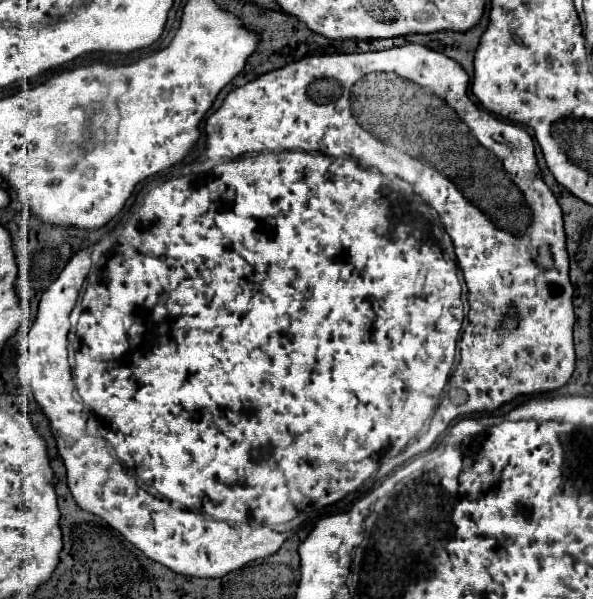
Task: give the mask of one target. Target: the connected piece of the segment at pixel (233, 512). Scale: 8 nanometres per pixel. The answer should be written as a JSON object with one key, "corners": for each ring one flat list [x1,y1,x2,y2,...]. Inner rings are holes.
{"corners":[[404,44,404,46,398,46,398,48,390,48,390,50,380,50,380,52,366,52,366,54,330,54,330,56,328,56,328,54,324,54,324,56,306,56,306,58,302,58,302,60,298,60,298,62,292,62,292,64,286,64,286,66,284,66,284,68,278,68,278,70,272,70,272,72,268,72,268,74,262,74,262,76,258,76,258,78,256,78,256,80,252,80,252,82,246,82,246,84,244,84,244,86,238,86,238,88,236,88,236,90,232,90,232,92,230,92,230,94,228,94,228,96,226,96,226,98,224,98,224,104,222,104,222,106,220,106,220,108,218,108,218,110,216,110,216,112,214,112,214,114,212,114,212,116,210,116,210,118,206,118,206,122,204,122,204,130,206,130,206,146,204,146,204,149,203,149,203,150,202,150,202,151,200,151,200,154,199,154,199,156,198,156,198,157,197,157,197,159,195,159,195,160,194,160,194,162,193,162,193,163,191,163,191,164,189,164,189,165,187,165,187,166,186,166,186,168,185,168,185,171,186,171,186,172,184,172,184,175,183,175,183,176,180,176,180,178,176,178,176,177,172,177,172,178,171,178,171,177,170,177,170,176,167,176,167,177,165,177,165,180,164,180,164,177,157,177,157,178,154,178,154,179,152,179,152,180,150,180,150,181,149,181,149,182,147,182,147,183,145,183,145,184,144,184,144,185,143,185,143,187,142,187,142,188,141,188,141,189,140,189,140,191,139,191,139,192,138,192,138,193,137,193,137,194,136,194,136,198,135,198,135,201,134,201,134,204,133,204,133,205,132,205,132,206,131,206,131,208,130,208,130,210,129,210,129,211,130,211,130,212,132,212,132,207,133,207,133,206,135,206,135,212,134,212,134,214,133,214,133,213,127,213,127,217,128,217,128,216,130,216,130,217,131,217,131,218,130,218,130,219,127,219,127,220,126,220,126,218,125,218,125,219,121,219,121,220,122,220,122,221,119,221,119,223,118,223,118,224,117,224,117,226,116,226,116,229,115,229,115,230,113,230,113,231,111,231,111,232,109,232,109,233,108,233,108,234,107,234,107,235,106,235,106,237,104,237,104,238,103,238,103,239,101,239,101,240,100,240,100,241,98,241,98,242,96,242,96,243,94,243,94,244,92,244,92,245,90,245,90,246,92,246,92,247,93,247,93,249,92,249,92,250,90,250,90,248,86,248,86,250,80,250,80,252,76,252,76,254,74,254,74,256,72,256,72,258,70,258,70,262,68,262,68,264,66,264,66,266,64,266,64,270,62,270,62,272,60,272,60,276,58,276,58,278,56,278,56,280,54,280,54,282,52,282,52,284,50,284,50,286,48,286,48,288,46,288,46,290,44,290,44,294,42,294,42,298,40,298,40,304,38,304,38,316,36,316,36,320,34,320,34,322,32,322,32,324,30,324,30,328,28,328,28,334,26,334,26,338,28,338,28,348,26,348,26,352,24,352,24,354,22,354,22,356,20,356,20,360,18,360,18,368,20,368,20,370,18,370,18,378,20,378,20,382,22,382,22,386,24,386,24,388,28,388,28,390,32,390,32,394,34,394,34,398,36,398,36,402,38,402,38,404,40,404,40,408,42,408,42,412,44,412,44,416,46,416,46,418,48,418,48,422,50,422,50,428,52,428,52,434,54,434,54,438,56,438,56,446,58,446,58,456,60,456,60,458,62,458,62,462,64,462,64,466,66,466,66,476,68,476,68,488,70,488,70,492,72,492,72,496,74,496,74,500,76,500,76,504,78,504,78,506,80,506,80,508,82,508,82,510,86,510,86,512,90,512,90,514,96,514,96,516,100,516,100,518,102,518,102,520,104,520,104,522,106,522,106,524,110,524,110,526,112,526,112,528,114,528,114,530,118,530,118,532,120,532,120,534,122,534,122,536,124,536,124,538,126,538,126,540,128,540,128,542,132,542,132,544,134,544,134,546,136,546,136,548,138,548,138,550,140,550,140,552,144,552,144,554,146,554,146,556,148,556,148,558,150,558,150,560,154,560,154,562,158,562,158,564,162,564,162,566,166,566,166,568,170,568,170,570,172,570,172,572,178,572,178,574,182,574,182,576,190,576,190,578,218,578,218,576,226,576,226,574,228,574,228,572,232,572,232,570,238,570,238,568,242,568,242,566,246,566,246,564,248,564,248,562,254,562,254,560,262,560,262,558,268,558,268,556,272,556,272,552,278,552,278,550,280,550,280,544,258,544,258,540,238,540,238,544,230,544,230,532,234,532,234,526,238,526,238,524,240,524,240,522,256,522,256,524,262,524,262,526,270,526,270,528,272,528,272,530,276,530,276,532,282,532,282,540,286,540,286,538,289,538,289,537,290,537,290,536,291,536,291,535,292,535,292,534,293,534,293,533,294,533,294,532,295,532,295,531,296,531,296,530,298,530,298,529,299,529,299,528,300,528,300,527,301,527,301,526,302,526,302,525,303,525,303,524,304,524,304,523,305,523,305,522,307,522,307,521,308,521,308,520,310,520,310,519,311,519,311,517,310,517,310,516,316,516,316,515,310,515,310,514,316,514,316,513,315,513,315,512,317,512,317,511,310,511,310,510,316,510,316,509,317,509,317,508,324,508,324,506,330,506,330,504,334,504,334,502,338,502,338,500,342,500,342,498,344,498,344,496,346,496,346,494,350,494,350,492,354,492,354,490,356,490,356,488,360,488,360,486,362,486,362,484,364,484,364,482,366,482,366,480,368,480,368,478,370,478,370,476,372,476,372,474,374,474,374,472,376,472,376,470,378,470,378,468,380,468,380,464,382,464,382,458,384,458,384,456,386,456,386,454,388,454,388,452,390,452,390,451,396,451,396,453,394,453,394,454,396,454,396,459,398,459,398,460,396,460,396,462,402,462,402,464,404,464,404,462,406,462,406,460,410,460,410,458,414,458,414,456,418,456,418,454,422,454,422,452,426,452,426,450,430,450,430,448,432,448,432,444,434,444,434,442,436,442,436,438,438,438,438,436,440,436,440,434,442,434,442,432,446,432,446,428,448,428,448,426,450,426,450,422,452,422,452,420,454,420,454,418,458,418,458,416,468,416,468,414,476,414,476,412,480,412,480,408,486,408,486,410,482,410,482,412,494,412,494,410,498,410,498,408,500,408,500,406,502,406,502,404,506,404,506,402,510,402,510,400,514,400,514,398,516,398,516,396,536,396,536,394,548,394,548,392,552,392,552,390,558,390,558,388,562,388,562,386,564,386,564,384,566,384,566,382,568,382,568,380,570,380,570,376,572,376,572,372,574,372,574,344,572,344,572,326,574,326,574,310,572,310,572,292,574,292,574,290,572,290,572,284,570,284,570,278,568,278,568,254,566,254,566,244,564,244,564,228,562,228,562,210,560,210,560,206,558,206,558,200,556,200,556,198,554,198,554,194,552,194,552,192,550,192,550,188,548,188,548,186,546,186,546,184,544,184,544,180,542,180,542,176,540,176,540,168,538,168,538,162,536,162,536,156,534,156,534,142,532,142,532,136,530,136,530,134,528,134,528,132,526,132,526,130,524,130,524,128,520,128,520,126,514,126,514,124,512,124,512,122,506,122,506,120,500,120,500,118,496,118,496,116,494,116,494,114,490,114,490,112,486,112,486,110,482,110,482,108,478,108,478,106,476,106,476,104,474,104,474,102,472,102,472,100,470,100,470,98,468,98,468,74,466,74,466,72,464,72,464,68,462,68,462,66,460,66,460,64,458,64,458,62,456,62,456,60,452,60,452,58,448,58,448,56,444,56,444,54,442,54,442,52,436,52,436,50,434,50,434,49,431,49,431,48,426,48,426,46,418,46,418,44],[368,72,394,72,394,74,398,74,398,76,402,76,402,78,406,78,406,80,410,80,410,82,414,82,414,84,418,84,418,86,424,86,424,88,430,88,430,90,432,90,432,92,434,92,434,94,436,94,436,96,442,96,442,100,446,100,446,104,452,104,452,108,454,108,454,112,458,112,458,116,462,116,462,120,466,120,466,126,468,126,468,128,470,128,470,134,472,134,472,136,474,136,474,138,476,138,476,140,478,140,478,142,480,142,480,144,484,144,484,146,486,146,486,148,490,148,490,152,494,152,494,154,496,154,496,156,498,156,498,158,500,158,500,160,502,160,502,162,504,162,504,168,506,168,506,170,508,170,508,172,510,172,510,174,512,174,512,176,514,176,514,182,516,182,516,184,518,184,518,188,520,188,520,190,522,190,522,194,524,194,524,196,526,196,526,198,524,198,524,196,522,196,522,204,518,204,518,212,514,212,514,216,486,216,486,212,480,212,480,210,476,210,476,208,474,208,474,206,472,206,472,204,470,204,470,202,468,202,468,200,466,200,466,198,464,198,464,196,462,196,462,192,458,192,458,188,454,188,454,184,450,184,450,180,448,180,448,178,446,178,446,176,444,176,444,174,440,174,440,172,438,172,438,170,434,170,434,168,432,168,432,166,428,166,428,164,426,164,426,162,422,162,422,160,418,160,418,158,412,158,412,156,408,156,408,154,404,154,404,152,398,152,398,150,396,150,396,148,394,148,394,146,390,146,390,144,384,144,384,142,380,142,380,140,378,140,378,138,374,138,374,136,372,136,372,134,370,134,370,132,366,132,366,130,364,130,364,128,362,128,362,126,360,126,360,124,358,124,358,122,356,122,356,118,354,118,354,116,352,116,352,112,350,112,350,88,352,88,352,84,354,84,354,82,358,82,358,80,360,80,360,78,362,78,362,76,364,76,364,74,368,74],[342,156,350,156,350,158,356,158,356,160,358,160,358,162,360,162,360,164,366,164,366,166,368,166,368,168,378,168,378,170,380,170,380,172,374,172,374,170,366,170,366,168,364,168,364,166,360,166,360,164,358,164,358,162,342,162],[418,194,420,194,420,196,422,196,422,198,426,198,426,200,428,200,428,204,430,204,430,206,432,206,432,208,434,208,434,210,436,210,436,212,438,212,438,214,440,214,440,220,442,220,442,226,444,226,444,230,446,230,446,232,448,232,448,234,450,234,450,238,452,238,452,240,454,240,454,246,456,246,456,258,458,258,458,264,460,264,460,266,462,266,462,270,464,270,464,282,466,282,466,286,468,286,468,302,470,302,470,312,468,312,468,320,466,320,466,322,464,322,464,328,462,328,462,320,464,320,464,312,462,312,462,298,460,298,460,294,462,294,462,284,460,284,460,270,458,270,458,264,456,264,456,262,454,262,454,248,452,248,452,242,448,242,448,240,444,240,444,238,446,238,446,234,444,234,444,232,442,232,442,228,440,228,440,226,438,226,438,222,434,222,434,218,432,218,432,210,430,210,430,206,428,206,428,204,426,204,426,202,424,202,424,200,422,200,422,198,420,198,420,196,418,196],[542,246,546,246,546,248,548,248,548,252,550,252,550,258,552,258,552,264,550,264,550,266,538,266,538,264,534,264,534,260,536,260,536,256,538,256,538,250,542,250],[93,251,103,251,103,253,102,253,102,258,100,258,100,260,98,260,98,262,96,262,96,263,95,263,95,262,93,262,93,261,92,261,92,259,91,259,91,256,90,256,90,255,91,255,91,253,93,253],[460,328,462,328,462,336,460,336,460,342,458,342,458,346,460,346,460,362,458,362,458,364,456,364,456,368,454,368,454,372,452,372,452,362,454,362,454,346,456,346,456,340,458,340,458,334,460,334]]}

